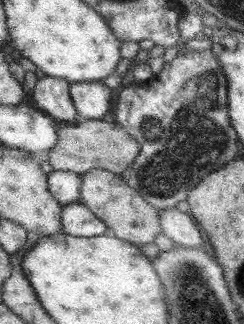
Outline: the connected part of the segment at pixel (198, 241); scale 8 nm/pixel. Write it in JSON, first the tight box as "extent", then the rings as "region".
{"extent":[161,208,208,248],"region":[[[175,208],[163,209],[161,227],[166,236],[182,246],[204,248],[208,244],[204,232],[190,213],[180,212]]]}

